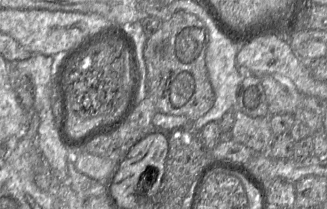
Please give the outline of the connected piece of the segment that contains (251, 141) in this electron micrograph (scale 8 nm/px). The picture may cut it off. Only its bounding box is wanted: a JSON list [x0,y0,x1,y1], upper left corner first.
[231,110,275,153]

